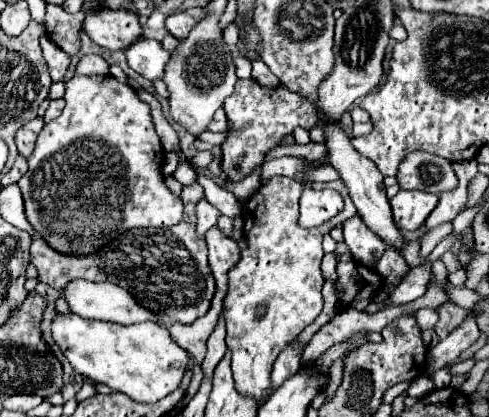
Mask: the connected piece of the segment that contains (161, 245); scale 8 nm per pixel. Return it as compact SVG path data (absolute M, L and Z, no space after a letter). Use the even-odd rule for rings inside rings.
M199 184L183 186L181 202L185 204L185 214L177 226L159 230L133 228L85 258L63 256L49 248L41 236L35 236L31 244L31 264L39 270L37 280L55 290L61 290L75 278L85 278L91 282L107 280L127 288L137 304L149 308L149 312L167 316L169 322L191 324L199 316L205 316L215 294L215 278L207 264L205 240L195 236L195 204L199 198L203 198L203 188Z

